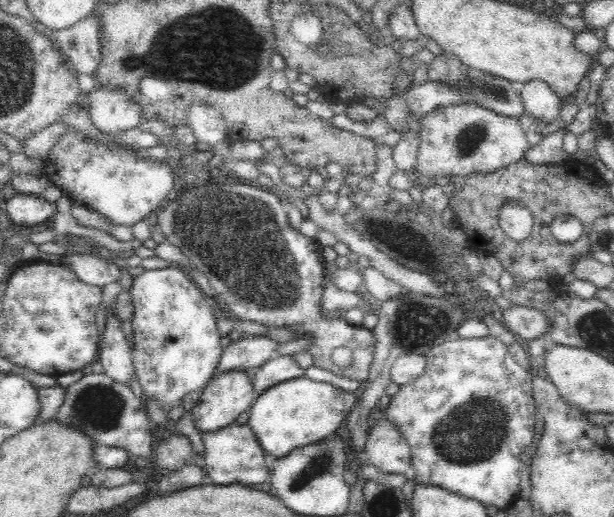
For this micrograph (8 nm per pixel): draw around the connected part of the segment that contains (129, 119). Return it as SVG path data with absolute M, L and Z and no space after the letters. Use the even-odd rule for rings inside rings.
M96 87L91 94L78 96L78 105L91 104L91 120L104 134L114 135L135 128L140 118L139 102L130 102L124 91L112 91Z

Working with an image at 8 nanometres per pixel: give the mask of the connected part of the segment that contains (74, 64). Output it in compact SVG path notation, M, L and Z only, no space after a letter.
M92 14L74 27L56 33L60 53L68 61L76 75L94 75L100 62L100 39L98 30L102 23Z

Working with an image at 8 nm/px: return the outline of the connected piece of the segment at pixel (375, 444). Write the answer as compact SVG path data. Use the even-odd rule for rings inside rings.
M379 411L367 434L363 460L383 472L411 474L411 448L402 433Z

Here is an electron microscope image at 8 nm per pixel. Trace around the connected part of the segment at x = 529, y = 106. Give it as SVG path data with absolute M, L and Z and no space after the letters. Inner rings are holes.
M533 81L520 88L524 110L542 122L556 122L561 118L561 98L550 86L541 81Z

